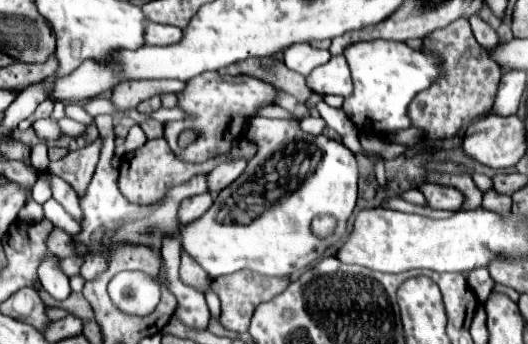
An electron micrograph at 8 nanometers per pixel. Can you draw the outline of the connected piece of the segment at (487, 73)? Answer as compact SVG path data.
M465 19L455 21L447 29L431 33L425 39L425 47L443 57L447 75L443 75L433 87L413 99L413 103L409 105L409 117L413 125L425 129L427 139L447 139L453 137L463 123L469 123L477 115L485 115L491 111L501 81L501 69L475 41L469 21Z

